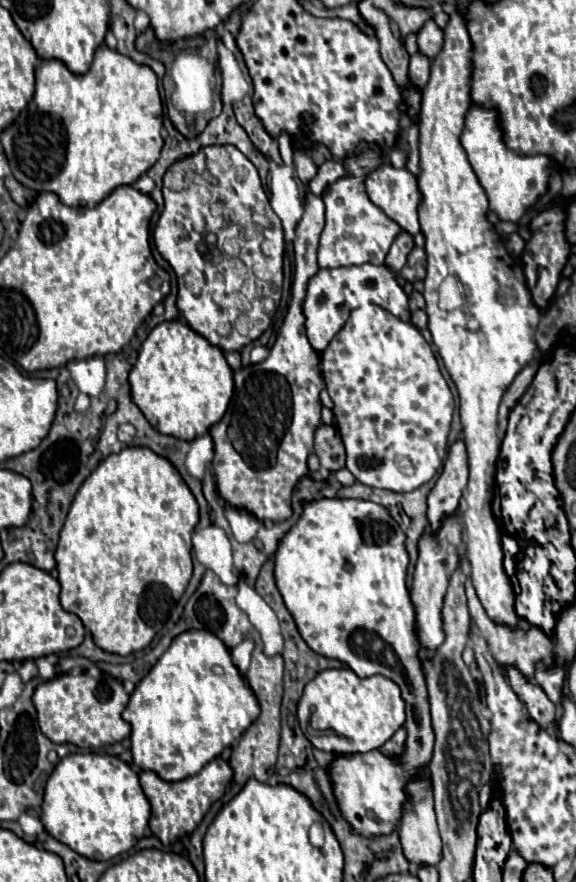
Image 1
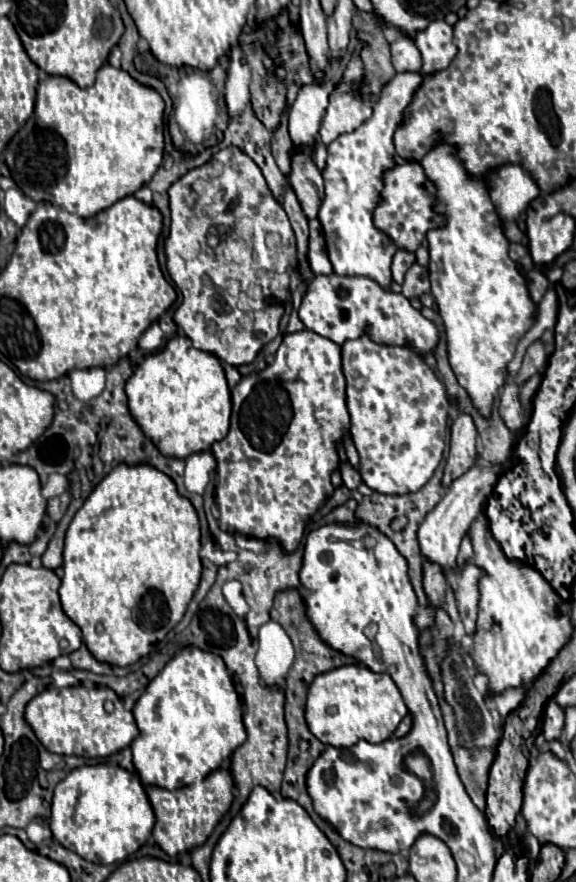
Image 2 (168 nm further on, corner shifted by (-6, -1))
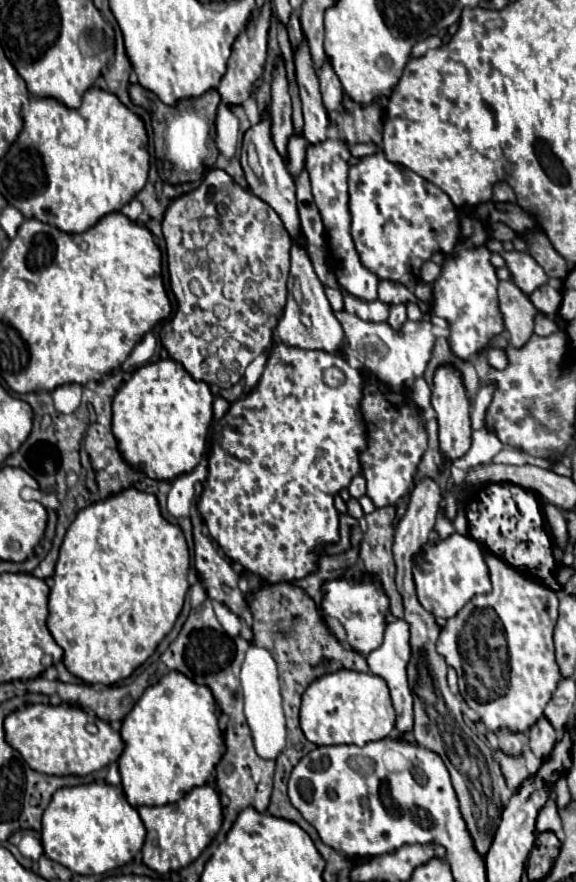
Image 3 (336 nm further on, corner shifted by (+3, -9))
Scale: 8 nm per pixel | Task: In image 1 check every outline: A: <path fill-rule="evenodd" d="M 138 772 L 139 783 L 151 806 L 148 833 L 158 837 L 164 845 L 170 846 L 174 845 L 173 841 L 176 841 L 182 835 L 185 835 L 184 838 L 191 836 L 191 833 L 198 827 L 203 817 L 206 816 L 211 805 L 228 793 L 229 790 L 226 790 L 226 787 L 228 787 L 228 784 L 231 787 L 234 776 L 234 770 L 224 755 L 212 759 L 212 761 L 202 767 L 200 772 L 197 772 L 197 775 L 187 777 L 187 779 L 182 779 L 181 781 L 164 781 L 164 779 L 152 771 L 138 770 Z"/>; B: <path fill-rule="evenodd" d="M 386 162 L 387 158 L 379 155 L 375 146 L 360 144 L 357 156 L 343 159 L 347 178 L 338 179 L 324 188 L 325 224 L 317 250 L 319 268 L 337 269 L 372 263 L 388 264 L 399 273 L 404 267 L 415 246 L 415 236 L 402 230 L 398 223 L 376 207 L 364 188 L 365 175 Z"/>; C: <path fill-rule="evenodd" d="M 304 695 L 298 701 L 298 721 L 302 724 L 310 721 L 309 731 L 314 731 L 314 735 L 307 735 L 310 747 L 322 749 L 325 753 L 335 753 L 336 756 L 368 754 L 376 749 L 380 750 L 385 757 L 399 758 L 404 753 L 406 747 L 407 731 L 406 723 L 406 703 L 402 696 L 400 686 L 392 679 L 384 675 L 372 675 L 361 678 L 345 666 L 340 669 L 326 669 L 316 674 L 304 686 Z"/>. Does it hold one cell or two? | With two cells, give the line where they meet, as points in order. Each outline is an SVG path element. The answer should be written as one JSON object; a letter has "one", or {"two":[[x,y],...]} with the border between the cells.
{"A":"one","B":{"two":[[403,230],[393,239],[389,246],[385,263]]},"C":{"two":[[404,728],[401,727],[380,749]]}}

